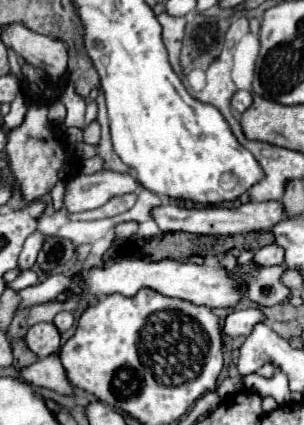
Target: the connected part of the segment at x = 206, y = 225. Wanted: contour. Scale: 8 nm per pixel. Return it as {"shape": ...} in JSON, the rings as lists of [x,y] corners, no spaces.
{"shape":[[[248,202],[238,208],[182,208],[176,204],[162,204],[154,210],[154,220],[162,232],[190,232],[190,234],[212,234],[212,236],[228,236],[228,234],[244,234],[252,230],[270,230],[280,220],[286,218],[284,206],[280,202]]]}

